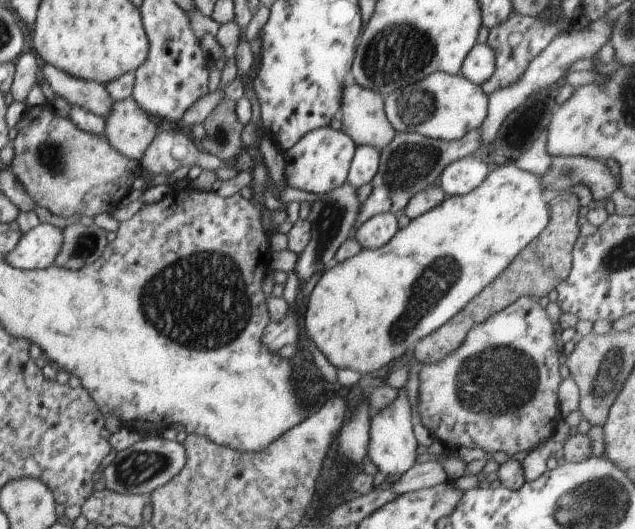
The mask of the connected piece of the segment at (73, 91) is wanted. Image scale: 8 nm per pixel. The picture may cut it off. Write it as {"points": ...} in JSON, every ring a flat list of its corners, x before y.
{"points":[[47,62,41,70,43,79,49,83,54,94,64,98,71,106,79,106,104,119,111,114,114,100,103,84,69,76,65,71]]}

